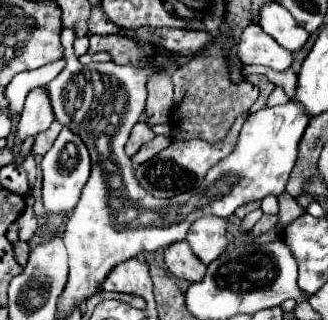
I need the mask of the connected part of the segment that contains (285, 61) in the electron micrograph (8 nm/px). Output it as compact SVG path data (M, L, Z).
M250 25L244 29L238 45L238 57L246 65L258 63L276 71L288 71L294 61L292 53L288 53L270 35L266 35L260 25Z

